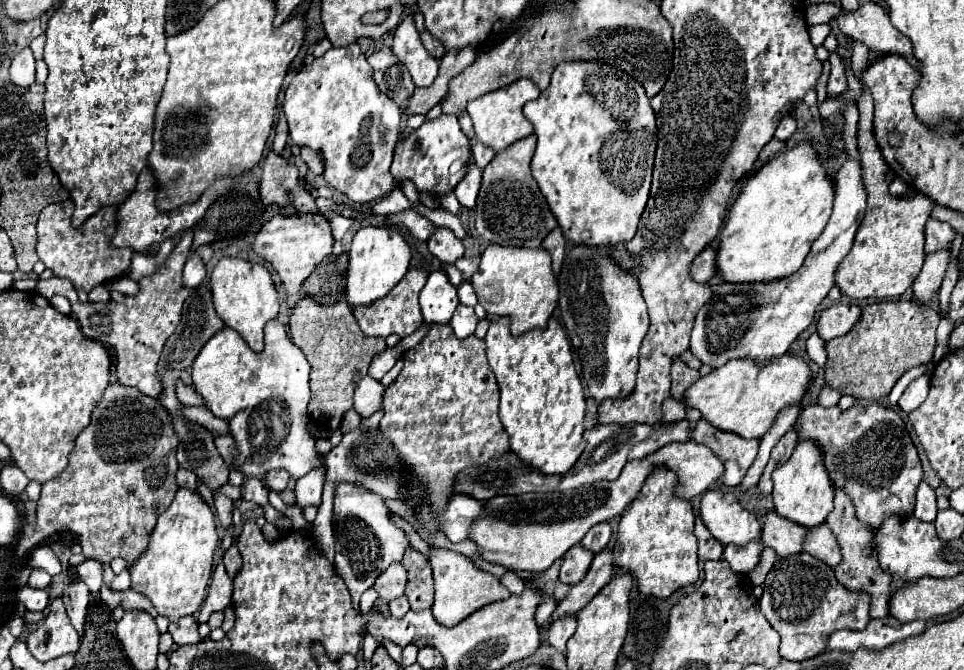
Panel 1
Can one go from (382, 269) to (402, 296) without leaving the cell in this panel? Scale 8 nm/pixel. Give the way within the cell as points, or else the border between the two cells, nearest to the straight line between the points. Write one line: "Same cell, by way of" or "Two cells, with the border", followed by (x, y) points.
Two cells, with the border (352, 310), (355, 310), (357, 307), (371, 306), (379, 302), (379, 299), (386, 298), (406, 278), (408, 270)

